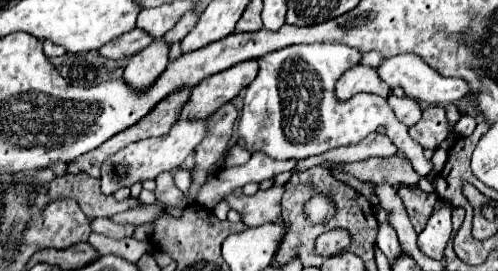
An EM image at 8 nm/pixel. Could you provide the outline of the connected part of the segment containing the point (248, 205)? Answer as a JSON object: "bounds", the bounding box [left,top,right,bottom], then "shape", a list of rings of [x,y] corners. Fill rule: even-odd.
{"bounds":[222,184,286,224],"shape":[[[274,184],[268,190],[256,192],[254,196],[224,196],[222,200],[242,216],[244,224],[266,224],[276,222],[280,218],[280,198],[284,194],[286,184]]]}

